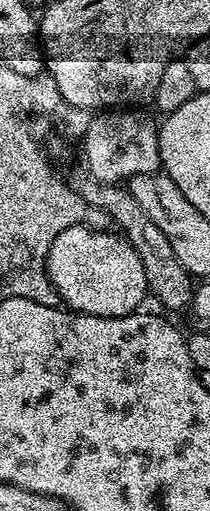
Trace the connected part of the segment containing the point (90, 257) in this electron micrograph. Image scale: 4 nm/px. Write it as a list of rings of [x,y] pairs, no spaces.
[[[86,224],[70,226],[64,232],[60,232],[56,240],[52,240],[52,248],[46,257],[46,275],[50,278],[53,293],[57,297],[59,294],[63,298],[61,301],[69,309],[80,314],[115,318],[135,313],[141,307],[138,305],[148,298],[144,264],[141,263],[136,248],[127,242],[121,233],[109,234],[106,230],[89,230],[88,227]]]

